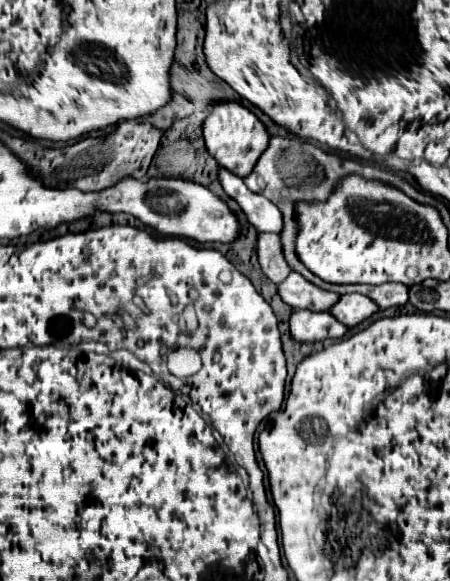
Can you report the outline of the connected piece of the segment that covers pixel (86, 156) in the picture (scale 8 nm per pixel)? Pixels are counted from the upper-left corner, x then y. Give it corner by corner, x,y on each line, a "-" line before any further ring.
124,120
114,132
106,136
106,148
96,148
96,140
86,138
72,146
64,146
64,158
52,158
52,162
48,162
48,158
40,158
40,170
52,170
52,174
48,174
46,178
46,184
52,188
66,188
70,184
82,192
98,192
114,186
124,176
134,174
134,178
144,178
158,150
160,138
160,128
148,122

